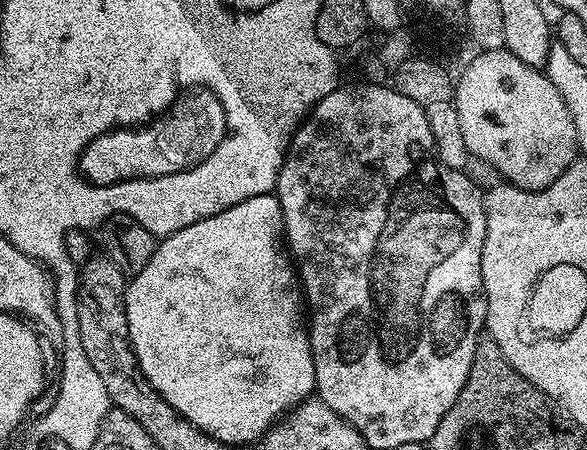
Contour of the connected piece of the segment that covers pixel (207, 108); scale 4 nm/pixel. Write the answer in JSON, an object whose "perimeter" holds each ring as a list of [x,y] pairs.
{"perimeter":[[[183,81],[179,96],[170,102],[169,108],[142,127],[112,129],[94,137],[78,154],[77,169],[94,186],[116,185],[119,181],[134,181],[136,177],[192,173],[193,164],[187,161],[187,141],[211,141],[209,152],[219,153],[227,137],[231,137],[231,117],[227,117],[227,105],[223,105],[219,89],[207,85],[207,81]]]}

